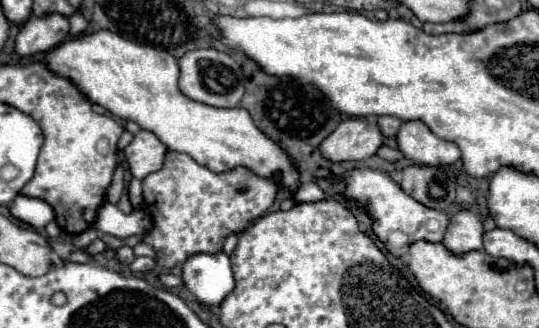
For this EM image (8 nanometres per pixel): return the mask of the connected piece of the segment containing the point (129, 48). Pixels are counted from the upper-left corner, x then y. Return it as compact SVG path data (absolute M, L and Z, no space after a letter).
M97 31L63 41L47 55L45 65L57 75L67 75L89 101L103 105L121 119L139 123L141 129L155 133L167 149L187 153L215 173L245 167L263 179L279 175L279 187L283 191L295 193L299 187L295 163L281 145L253 123L247 109L217 109L197 103L179 91L179 65L163 49L127 41L111 31Z

